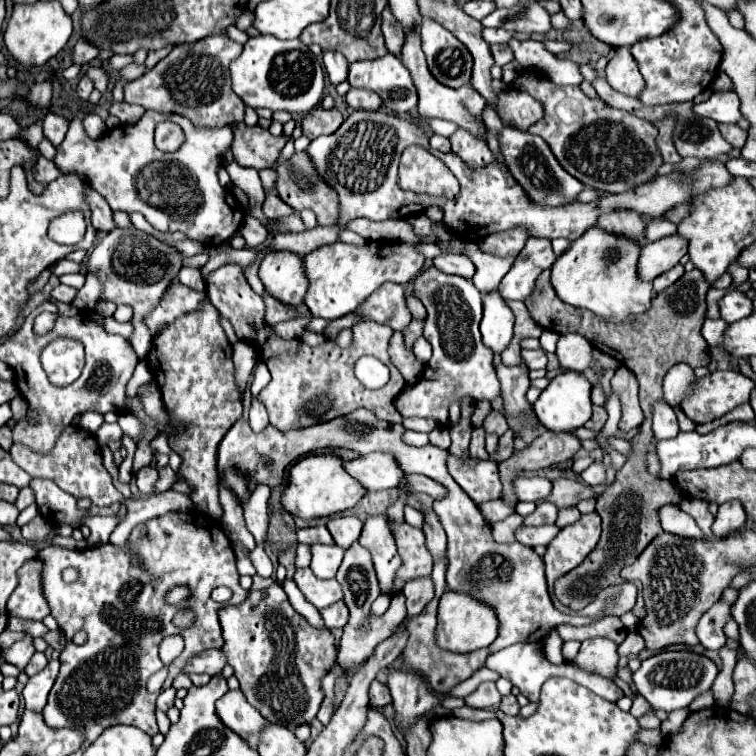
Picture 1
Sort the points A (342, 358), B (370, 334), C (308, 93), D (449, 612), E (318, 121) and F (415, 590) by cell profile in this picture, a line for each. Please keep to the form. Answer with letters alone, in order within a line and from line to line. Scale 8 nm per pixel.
A B
C
D
E
F

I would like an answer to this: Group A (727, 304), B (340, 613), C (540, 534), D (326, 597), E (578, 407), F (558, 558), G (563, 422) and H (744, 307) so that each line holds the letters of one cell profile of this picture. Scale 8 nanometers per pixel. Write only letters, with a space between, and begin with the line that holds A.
A H
B
C
D
E G
F

